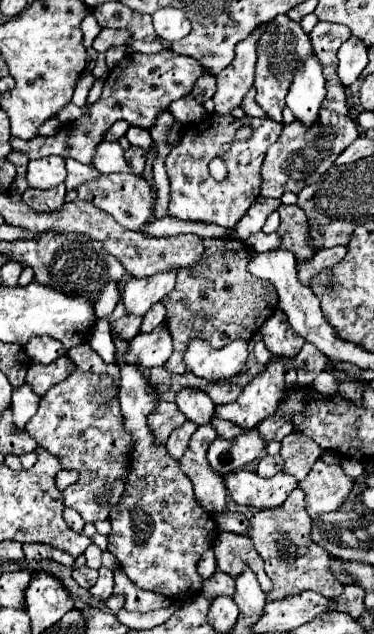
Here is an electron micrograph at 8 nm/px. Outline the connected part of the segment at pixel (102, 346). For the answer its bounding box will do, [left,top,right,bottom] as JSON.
[90,320,116,364]

